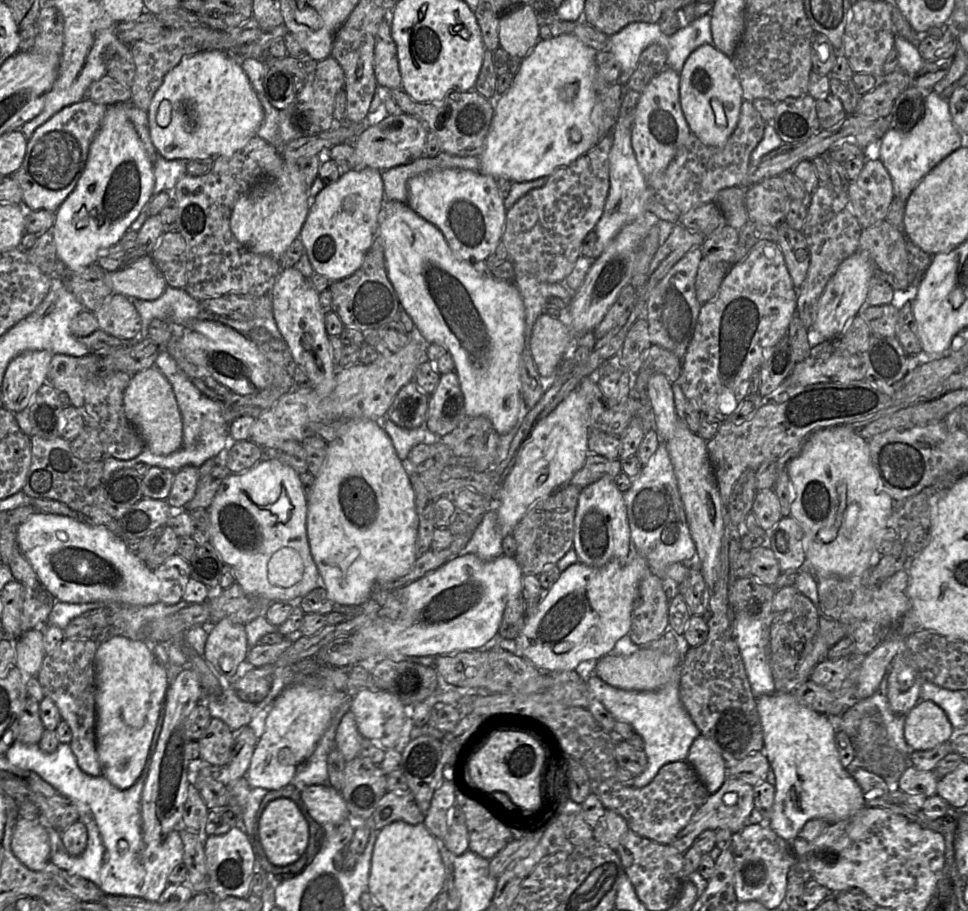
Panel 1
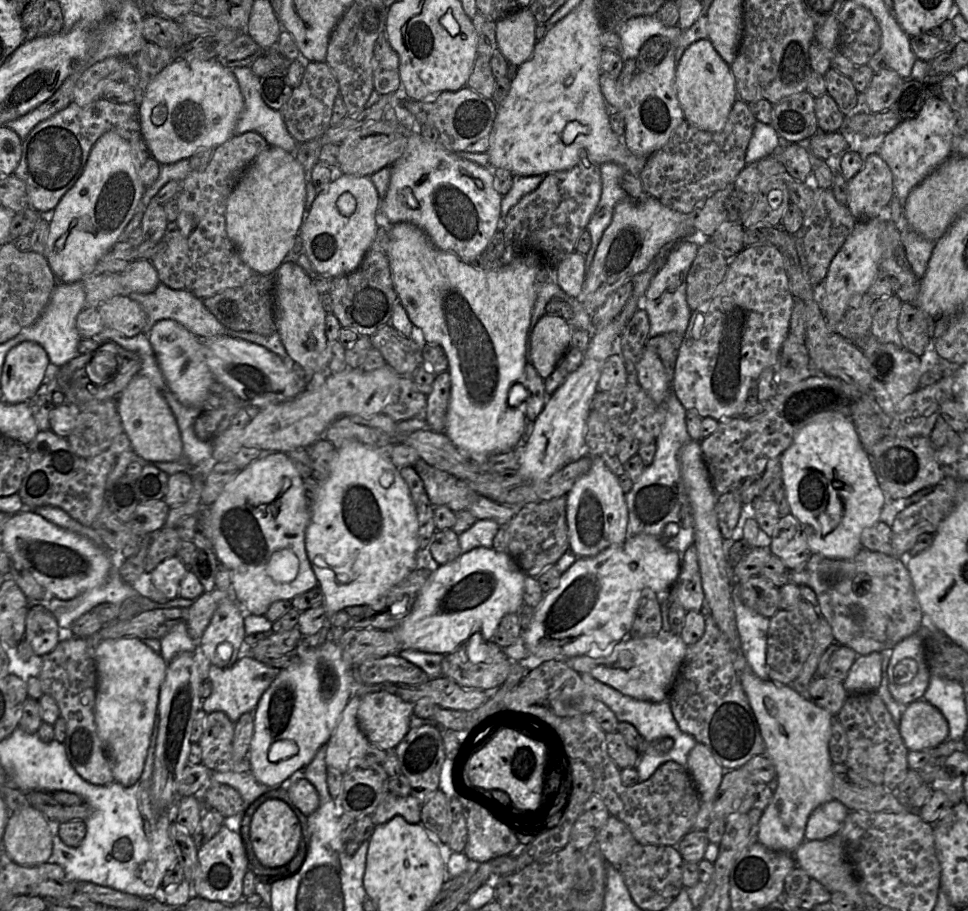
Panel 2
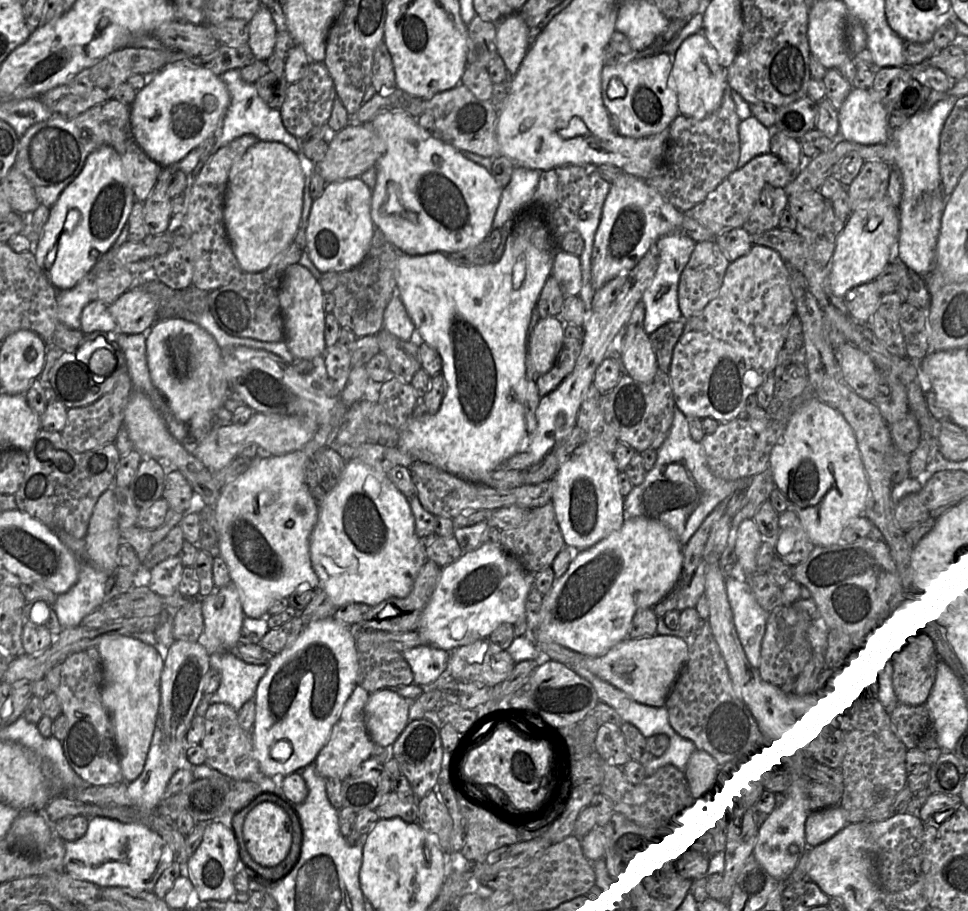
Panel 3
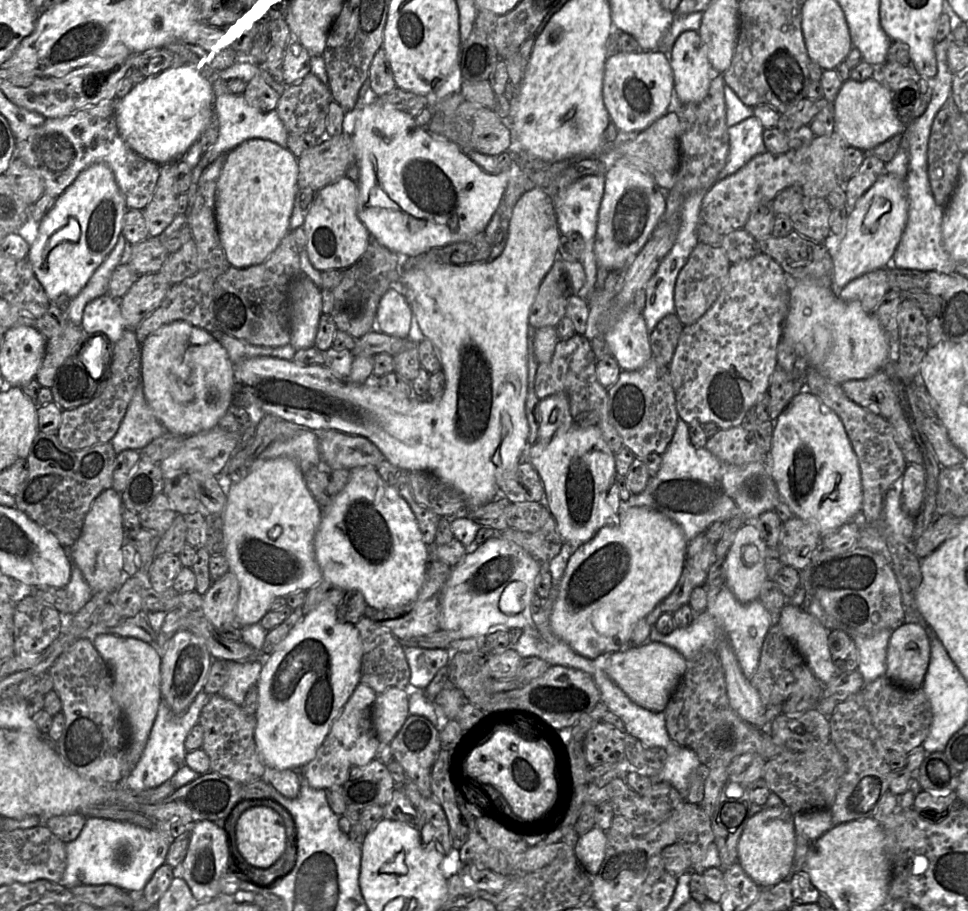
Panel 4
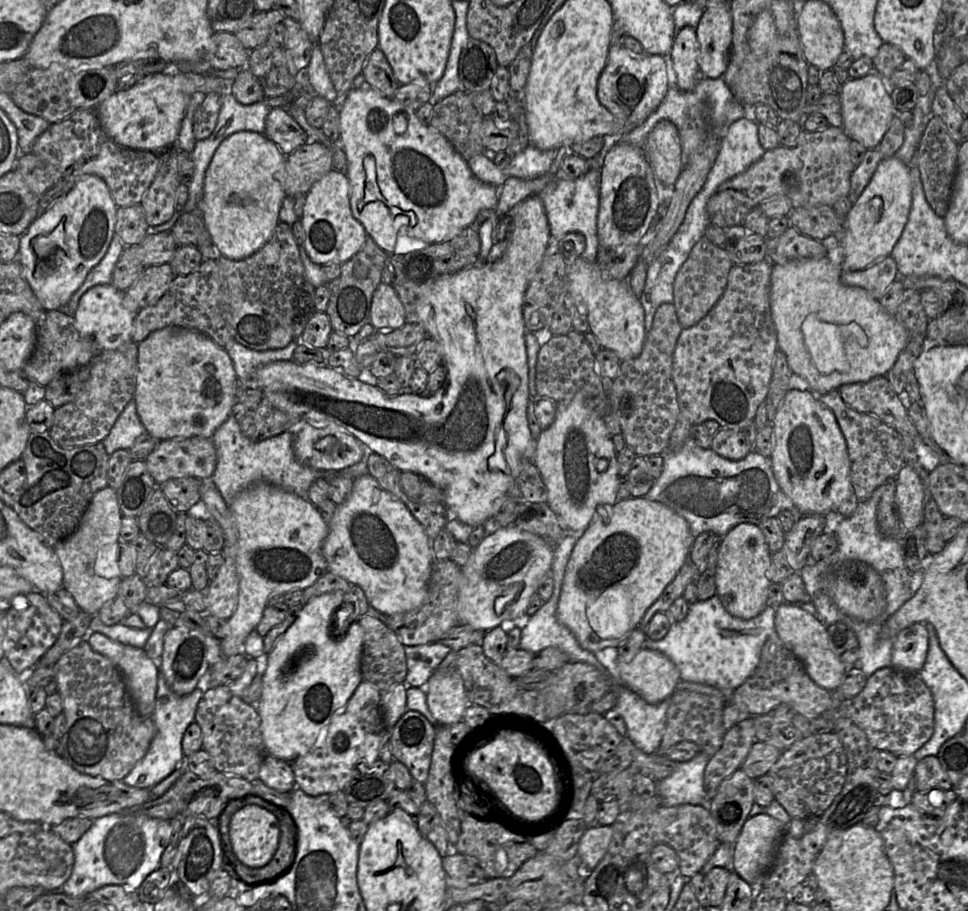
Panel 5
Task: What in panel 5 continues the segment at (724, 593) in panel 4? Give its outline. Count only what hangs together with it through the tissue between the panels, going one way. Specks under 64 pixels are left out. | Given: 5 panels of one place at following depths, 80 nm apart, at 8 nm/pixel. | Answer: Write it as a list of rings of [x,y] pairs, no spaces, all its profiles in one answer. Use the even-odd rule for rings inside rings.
[[[718,595],[704,601],[690,604],[687,616],[672,622],[667,634],[660,640],[646,637],[643,649],[656,650],[667,656],[678,668],[680,680],[707,684],[723,693],[731,693],[752,675],[759,664],[762,647],[767,638],[775,631],[775,617],[779,606],[767,606],[758,616],[744,620],[732,616],[722,605]]]

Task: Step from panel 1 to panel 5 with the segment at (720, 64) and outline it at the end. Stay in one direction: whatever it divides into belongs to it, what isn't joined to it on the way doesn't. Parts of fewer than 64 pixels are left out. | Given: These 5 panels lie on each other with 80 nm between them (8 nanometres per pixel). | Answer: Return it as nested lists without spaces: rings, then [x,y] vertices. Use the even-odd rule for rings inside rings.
[[[685,26],[677,31],[671,56],[678,87],[683,91],[693,90],[700,79],[699,41],[694,27]]]

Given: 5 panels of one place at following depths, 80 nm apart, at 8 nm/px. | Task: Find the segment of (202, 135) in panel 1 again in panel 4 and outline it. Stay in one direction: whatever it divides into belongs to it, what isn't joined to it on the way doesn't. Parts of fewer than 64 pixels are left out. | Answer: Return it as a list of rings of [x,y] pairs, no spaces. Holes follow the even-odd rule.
[[[190,65],[173,66],[147,77],[116,101],[115,119],[122,138],[136,153],[159,165],[180,159],[214,118],[213,84]]]

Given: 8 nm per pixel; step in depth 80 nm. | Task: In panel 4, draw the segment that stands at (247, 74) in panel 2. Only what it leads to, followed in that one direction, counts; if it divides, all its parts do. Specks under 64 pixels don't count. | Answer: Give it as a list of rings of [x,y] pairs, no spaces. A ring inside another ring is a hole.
[[[218,74],[206,75],[213,84],[215,94],[215,118],[217,119],[218,137],[211,151],[202,154],[198,164],[192,169],[192,180],[188,191],[188,208],[184,215],[187,218],[196,197],[199,178],[205,168],[212,163],[218,156],[225,155],[226,152],[233,149],[244,140],[252,138],[261,138],[273,141],[283,147],[287,146],[289,132],[280,120],[275,110],[262,112],[256,107],[250,106],[245,100],[243,94],[234,94],[228,91],[227,84]]]

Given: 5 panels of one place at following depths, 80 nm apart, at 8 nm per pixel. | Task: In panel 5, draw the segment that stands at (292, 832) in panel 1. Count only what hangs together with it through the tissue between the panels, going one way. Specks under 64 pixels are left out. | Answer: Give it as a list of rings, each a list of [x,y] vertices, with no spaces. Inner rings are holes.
[[[246,803],[232,815],[229,834],[237,858],[246,866],[260,868],[278,848],[280,827],[267,808]]]

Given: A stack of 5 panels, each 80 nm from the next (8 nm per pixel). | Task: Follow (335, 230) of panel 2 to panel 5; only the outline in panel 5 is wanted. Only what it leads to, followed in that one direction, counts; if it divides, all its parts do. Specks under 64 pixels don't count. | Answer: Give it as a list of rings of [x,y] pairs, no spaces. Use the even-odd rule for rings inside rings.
[[[336,169],[316,181],[306,193],[300,220],[305,231],[305,250],[311,261],[320,266],[344,264],[361,250],[367,240],[364,226],[351,211],[349,179]]]

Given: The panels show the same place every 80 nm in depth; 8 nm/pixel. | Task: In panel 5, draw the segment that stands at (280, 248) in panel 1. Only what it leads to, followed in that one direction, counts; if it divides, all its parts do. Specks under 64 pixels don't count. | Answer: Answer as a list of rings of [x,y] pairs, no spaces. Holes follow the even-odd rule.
[[[238,131],[224,139],[206,170],[203,196],[200,200],[202,218],[220,256],[231,260],[245,259],[261,249],[272,237],[279,223],[279,211],[285,198],[283,188],[286,155],[266,135]]]

